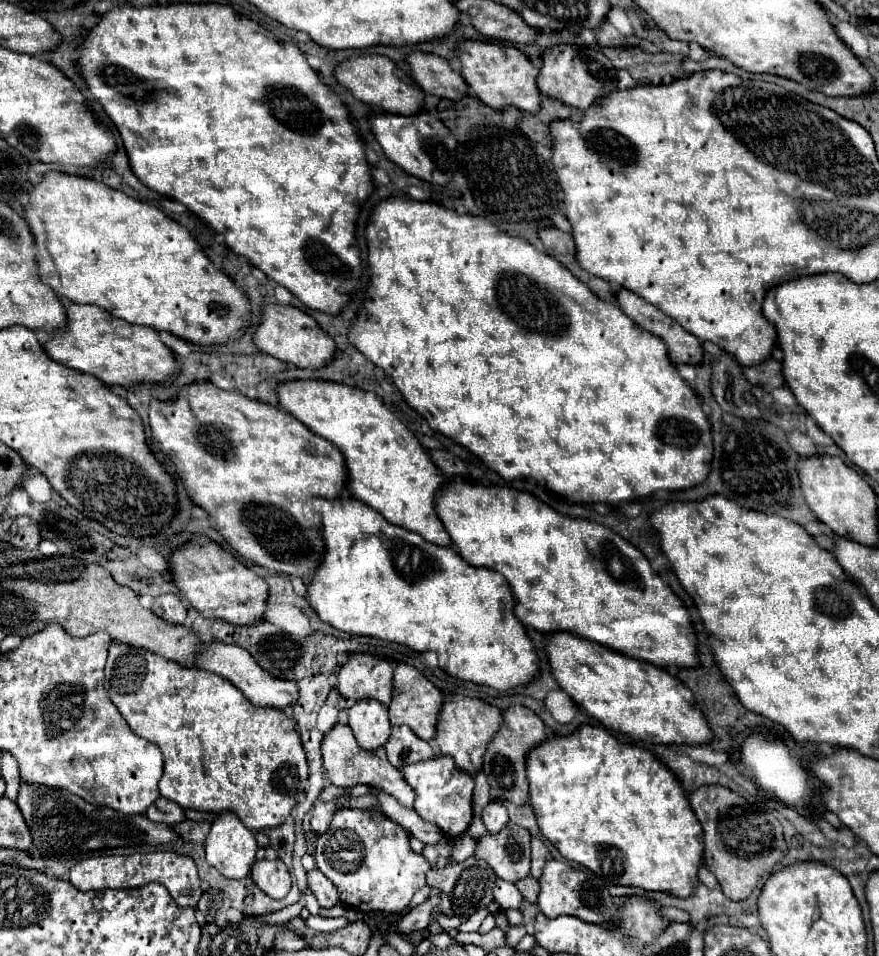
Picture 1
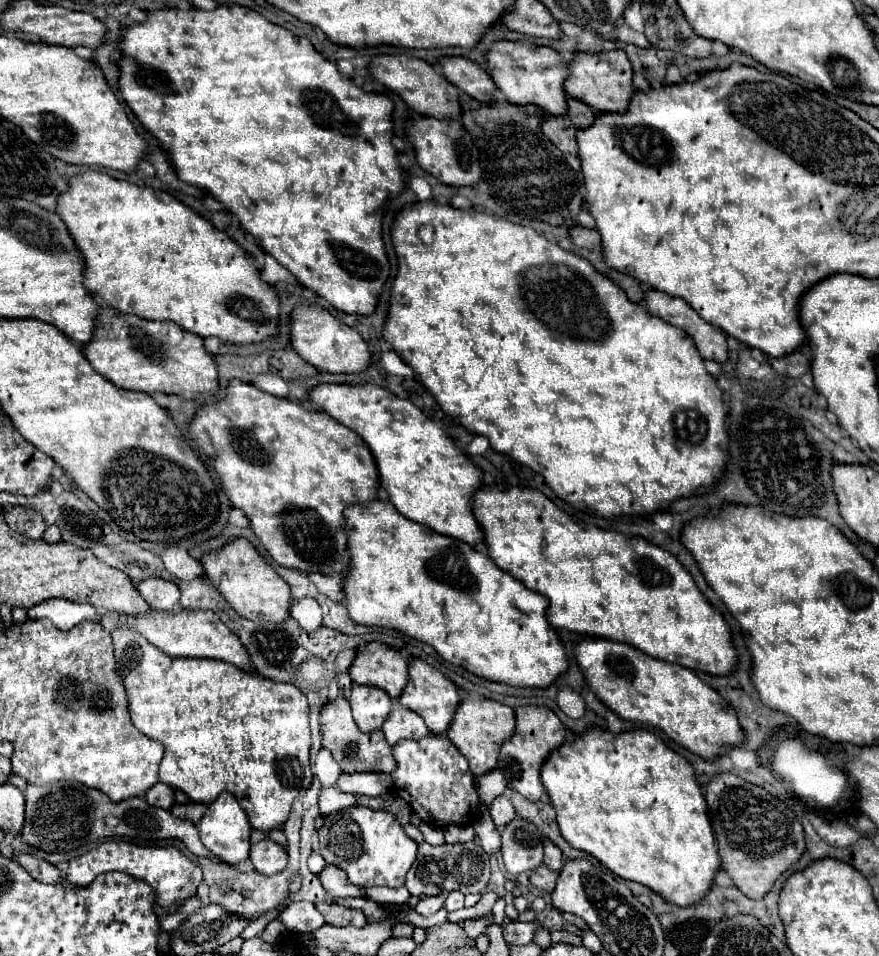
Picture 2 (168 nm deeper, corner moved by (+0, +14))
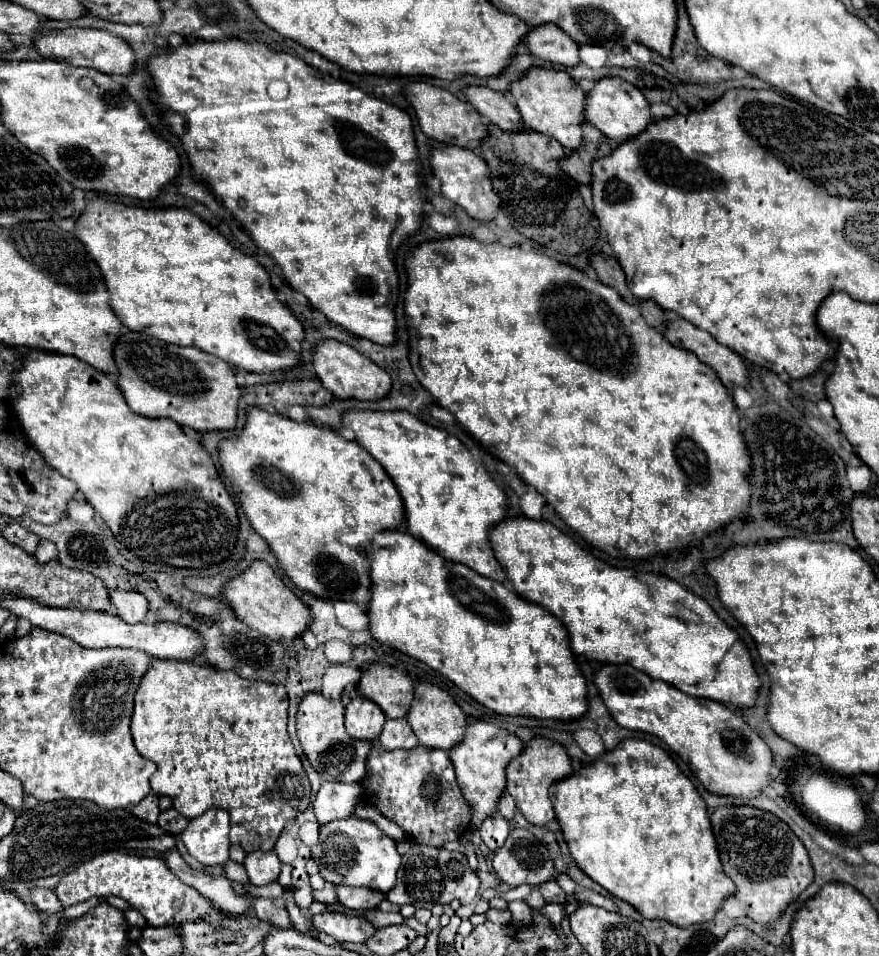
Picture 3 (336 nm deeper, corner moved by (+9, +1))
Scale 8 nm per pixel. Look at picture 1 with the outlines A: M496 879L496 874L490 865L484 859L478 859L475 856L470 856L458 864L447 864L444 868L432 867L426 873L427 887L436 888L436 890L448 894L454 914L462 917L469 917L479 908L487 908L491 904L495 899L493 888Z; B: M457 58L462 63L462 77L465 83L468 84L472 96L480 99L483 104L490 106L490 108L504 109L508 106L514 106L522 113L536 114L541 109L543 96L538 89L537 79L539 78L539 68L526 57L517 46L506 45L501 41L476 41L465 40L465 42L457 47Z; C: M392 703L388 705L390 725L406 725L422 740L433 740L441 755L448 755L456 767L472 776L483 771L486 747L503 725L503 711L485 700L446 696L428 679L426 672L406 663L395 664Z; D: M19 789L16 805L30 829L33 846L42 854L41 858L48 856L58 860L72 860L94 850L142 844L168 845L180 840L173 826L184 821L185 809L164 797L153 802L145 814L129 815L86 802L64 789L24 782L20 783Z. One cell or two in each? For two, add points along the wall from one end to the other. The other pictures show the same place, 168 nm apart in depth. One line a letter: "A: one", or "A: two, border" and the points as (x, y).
A: one
B: one
C: two, border (446, 696), (437, 713), (434, 738)
D: two, border (144, 814), (153, 821), (167, 823), (172, 827)

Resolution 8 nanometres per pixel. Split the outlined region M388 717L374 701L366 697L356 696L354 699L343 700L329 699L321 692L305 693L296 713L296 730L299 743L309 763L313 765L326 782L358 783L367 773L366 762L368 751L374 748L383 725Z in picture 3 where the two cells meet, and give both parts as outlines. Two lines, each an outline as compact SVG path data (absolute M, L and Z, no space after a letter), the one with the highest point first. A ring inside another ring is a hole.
M321 692L305 693L296 713L299 743L309 763L326 782L358 783L367 773L368 751L376 745L367 740L351 737L344 726L345 701L329 699Z
M358 695L345 703L345 730L355 739L377 742L387 718L379 705L366 697Z

